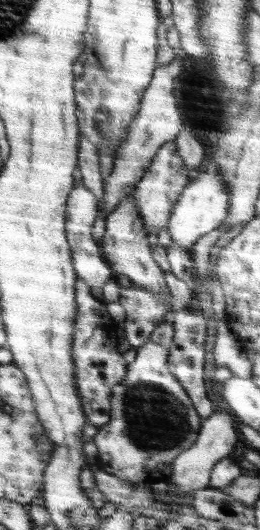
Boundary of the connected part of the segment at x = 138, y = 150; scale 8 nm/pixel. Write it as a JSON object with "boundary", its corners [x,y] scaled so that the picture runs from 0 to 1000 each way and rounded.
{"boundary":[[[677,104],[673,111],[646,121],[608,125],[592,134],[588,157],[558,172],[542,192],[531,221],[500,232],[492,258],[462,270],[450,292],[442,294],[446,311],[435,315],[431,328],[396,342],[400,375],[377,379],[377,398],[388,398],[396,409],[438,400],[438,392],[462,389],[462,381],[519,360],[550,332],[562,328],[565,315],[585,298],[600,292],[608,279],[635,270],[669,268],[677,255],[700,243],[700,221],[685,211],[677,183],[669,181],[669,155],[708,130],[708,106]]]}

